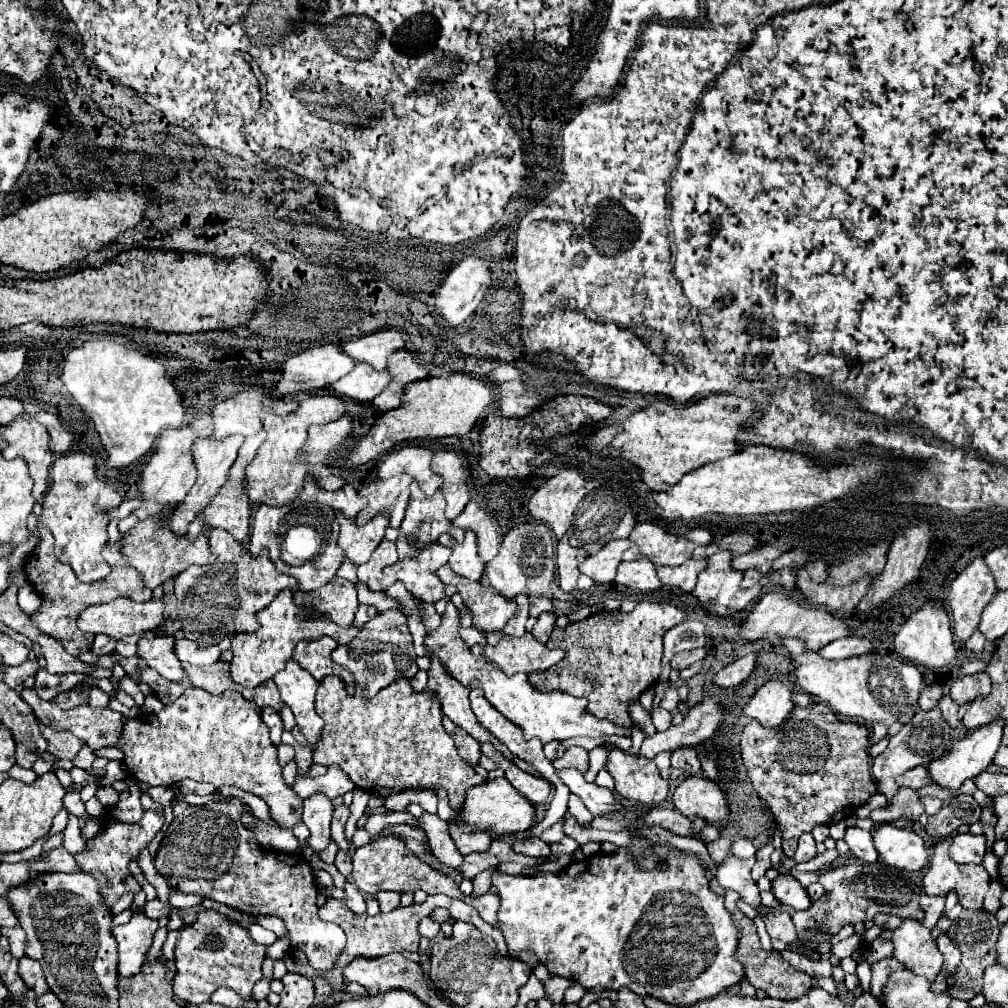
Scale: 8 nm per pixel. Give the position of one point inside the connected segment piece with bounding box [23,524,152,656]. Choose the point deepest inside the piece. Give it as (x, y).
(63, 596)

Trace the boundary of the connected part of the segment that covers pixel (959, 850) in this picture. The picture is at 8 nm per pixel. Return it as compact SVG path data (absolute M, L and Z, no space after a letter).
M955 834L951 844L951 858L957 864L967 862L983 862L985 854L985 836L973 836L973 834Z

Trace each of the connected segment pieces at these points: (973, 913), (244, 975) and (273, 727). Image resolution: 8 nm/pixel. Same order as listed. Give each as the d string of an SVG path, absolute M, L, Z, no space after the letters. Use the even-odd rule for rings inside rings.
M965 908L959 918L955 918L949 926L949 938L955 942L955 946L961 950L963 958L957 966L957 972L947 980L949 984L949 992L953 994L953 998L961 998L961 1000L971 1000L973 996L977 996L983 988L983 972L989 964L997 962L997 950L995 950L995 942L999 936L999 922L995 914L981 908Z
M201 910L197 920L181 930L175 946L177 974L173 980L175 994L189 1004L203 1004L209 996L221 988L233 988L243 1000L253 1000L253 986L263 976L261 962L265 958L265 946L251 940L249 932L215 910Z
M263 708L263 710L261 710L261 718L263 718L263 722L269 726L269 730L271 730L273 744L281 744L281 732L283 732L281 716L279 716L273 708Z

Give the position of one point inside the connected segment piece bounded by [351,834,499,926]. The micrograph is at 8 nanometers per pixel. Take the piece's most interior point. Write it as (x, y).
(386, 863)

